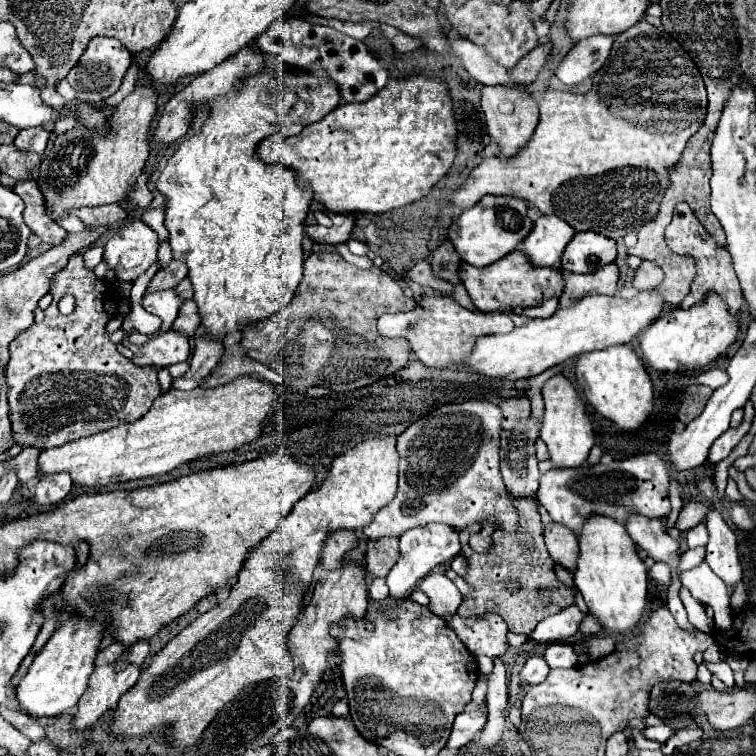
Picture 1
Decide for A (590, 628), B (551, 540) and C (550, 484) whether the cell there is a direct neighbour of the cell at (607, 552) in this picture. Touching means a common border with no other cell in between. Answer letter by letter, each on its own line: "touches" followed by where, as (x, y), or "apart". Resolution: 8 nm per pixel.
A: touches (597, 621)
B: touches (578, 553)
C: touches (601, 515)

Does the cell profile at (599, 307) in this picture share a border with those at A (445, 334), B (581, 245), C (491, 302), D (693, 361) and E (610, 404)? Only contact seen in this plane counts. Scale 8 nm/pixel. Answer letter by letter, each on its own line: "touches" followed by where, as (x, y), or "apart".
A: touches (478, 337)
B: apart
C: touches (546, 317)
D: touches (651, 322)
E: touches (602, 349)

